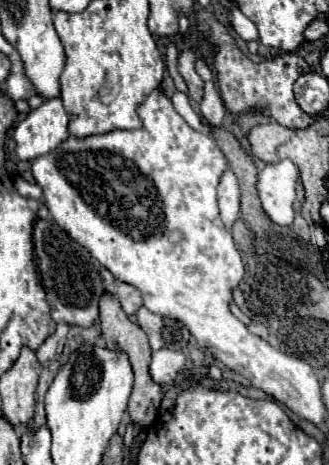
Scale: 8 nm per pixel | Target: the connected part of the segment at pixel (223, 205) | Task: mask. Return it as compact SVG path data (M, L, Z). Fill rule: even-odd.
M227 170L221 176L219 182L219 212L221 212L221 220L225 224L227 230L231 230L233 222L239 218L239 184L237 178L231 170Z

